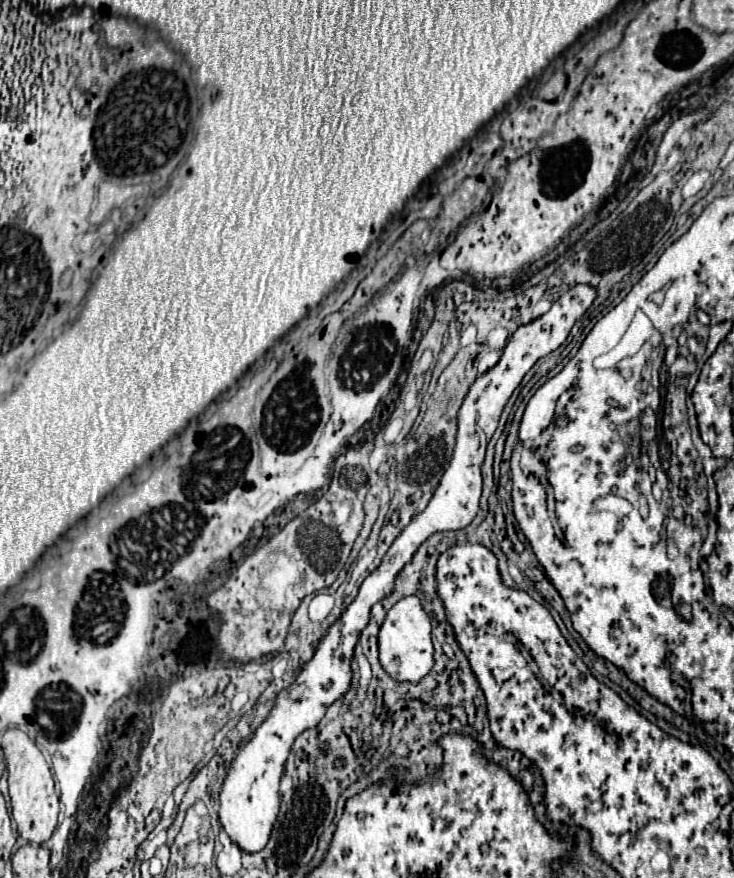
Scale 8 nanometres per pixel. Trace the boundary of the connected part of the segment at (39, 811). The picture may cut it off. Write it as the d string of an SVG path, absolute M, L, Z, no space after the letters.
M11 728L3 734L3 752L7 760L7 772L9 772L9 796L11 796L11 808L13 808L13 820L17 824L17 832L21 838L43 844L51 838L53 830L59 824L59 796L53 788L53 776L51 770L35 746L35 742L21 730Z

